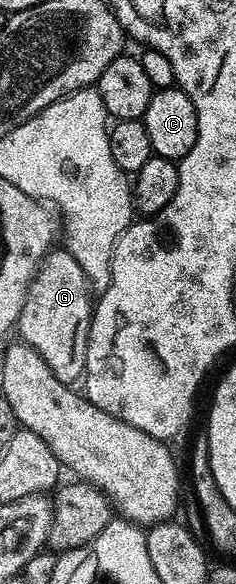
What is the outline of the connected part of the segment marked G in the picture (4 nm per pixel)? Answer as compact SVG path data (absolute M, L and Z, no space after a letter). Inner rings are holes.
M54 249L38 264L38 271L30 282L16 324L16 335L31 347L33 354L48 369L52 369L61 383L73 384L74 379L83 378L86 369L91 314L92 288L86 280L84 269L80 269L80 261L76 261L68 250Z

